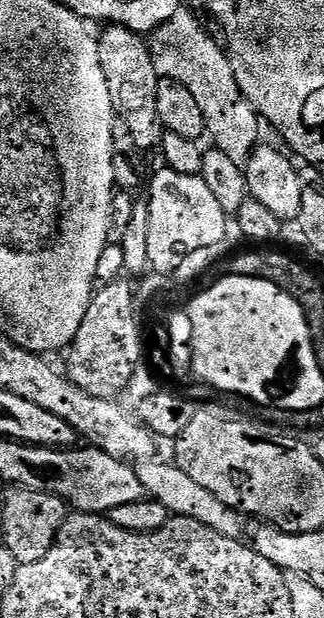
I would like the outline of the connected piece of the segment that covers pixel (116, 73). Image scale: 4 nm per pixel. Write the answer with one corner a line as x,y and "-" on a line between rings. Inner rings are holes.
111,24
106,34
101,34
102,66
104,75
108,79
110,94
114,97
114,104
125,114
124,120
134,133
134,141
139,150
157,150
162,143
162,120
158,110
158,83
160,74
154,55
150,51
147,38
140,33
133,33
124,25

